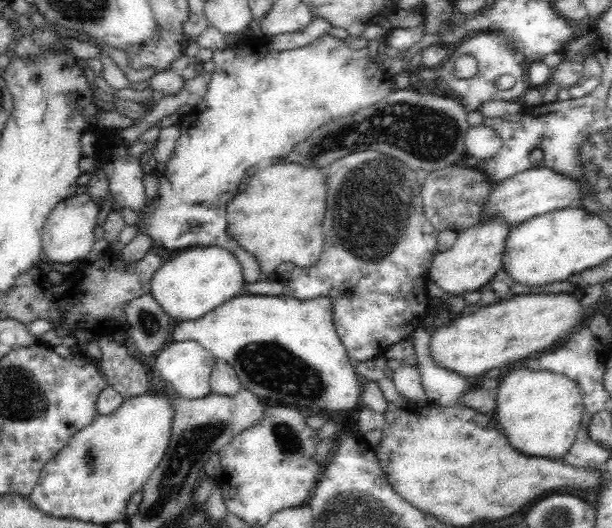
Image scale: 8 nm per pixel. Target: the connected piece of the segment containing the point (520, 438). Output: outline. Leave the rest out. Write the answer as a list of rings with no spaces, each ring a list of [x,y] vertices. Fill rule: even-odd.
[[[527,366],[523,369],[513,369],[509,373],[503,373],[497,380],[499,385],[494,392],[496,406],[492,416],[511,446],[527,456],[549,457],[553,460],[559,460],[573,445],[577,432],[582,426],[584,403],[577,382],[563,374],[547,370],[531,370]]]

